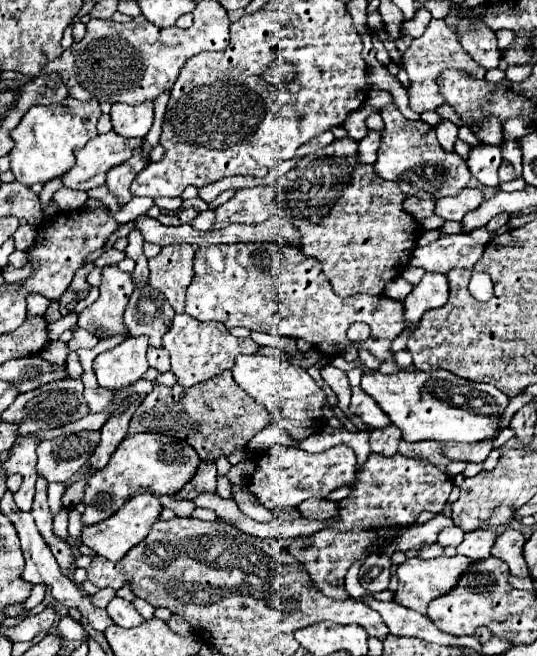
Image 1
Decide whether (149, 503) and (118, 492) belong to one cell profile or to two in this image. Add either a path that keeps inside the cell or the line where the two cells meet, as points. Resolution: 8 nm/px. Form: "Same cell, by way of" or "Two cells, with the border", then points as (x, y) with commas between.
Two cells, with the border (84, 526), (97, 525), (109, 519), (126, 501), (133, 499), (136, 495), (152, 492), (160, 496)

